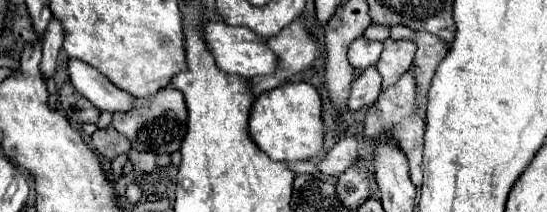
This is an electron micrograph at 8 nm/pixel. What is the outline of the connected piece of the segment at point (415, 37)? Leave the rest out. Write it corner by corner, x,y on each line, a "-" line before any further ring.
403,25
389,27
389,37
407,39
407,41
413,41
417,45
412,66
415,69
415,75
417,75
417,85
421,87
421,91
419,91
419,111
425,113
425,95
429,91
435,69
441,63
441,59
447,55
449,47
441,39
437,39
435,35
431,35
427,31
413,31
413,29
403,27

